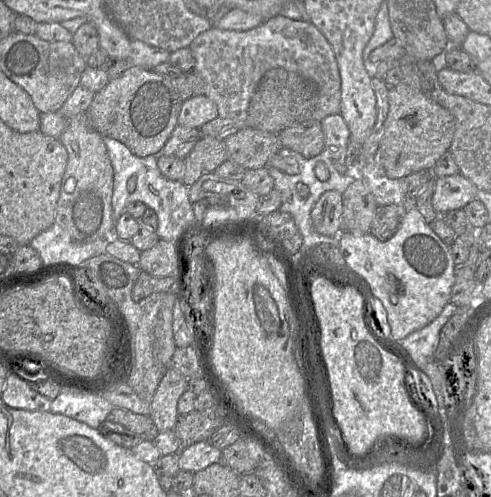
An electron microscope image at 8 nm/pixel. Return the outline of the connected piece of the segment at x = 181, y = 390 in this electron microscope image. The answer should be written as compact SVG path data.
M168 367L150 402L150 417L159 432L174 430L179 419L178 402L188 390L188 378Z

